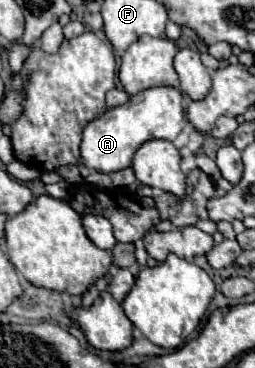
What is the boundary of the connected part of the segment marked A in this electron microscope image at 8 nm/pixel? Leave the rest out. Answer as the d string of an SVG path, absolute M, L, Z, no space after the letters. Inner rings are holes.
M148 88L130 98L128 104L116 106L92 120L84 128L80 144L80 164L102 174L112 174L132 166L134 152L148 140L174 140L186 126L182 94L176 88Z

